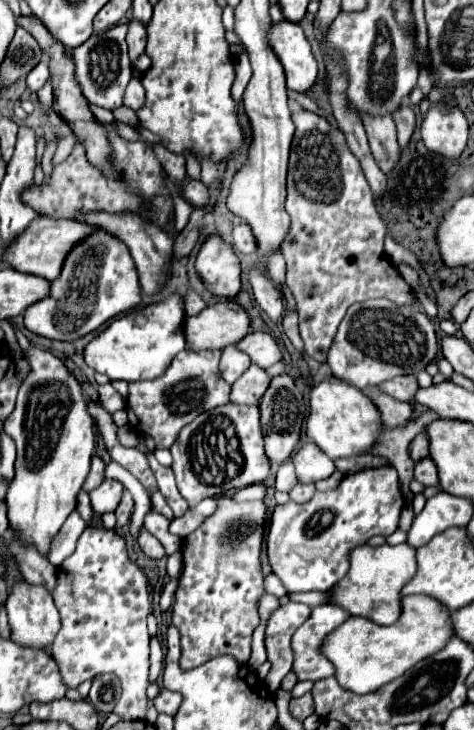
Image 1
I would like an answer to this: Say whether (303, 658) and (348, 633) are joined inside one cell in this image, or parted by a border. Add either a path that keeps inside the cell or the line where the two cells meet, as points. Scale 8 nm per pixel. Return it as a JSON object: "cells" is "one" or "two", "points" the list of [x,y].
{"cells":"two","points":[[335,677],[334,664],[323,652],[324,641],[334,629],[340,628],[340,625],[349,621],[351,616]]}

